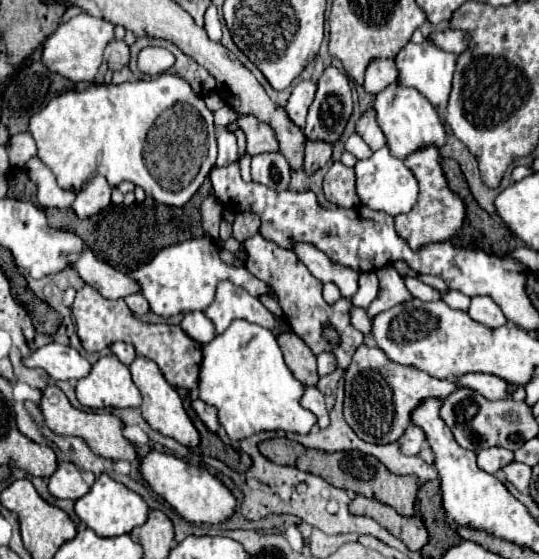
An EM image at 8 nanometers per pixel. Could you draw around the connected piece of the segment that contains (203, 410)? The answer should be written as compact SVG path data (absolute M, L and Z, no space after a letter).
M196 399L196 401L192 403L192 409L194 409L196 415L202 419L202 423L208 427L208 431L216 431L216 429L220 427L218 417L216 417L216 409L214 409L212 405L208 405L208 403Z

